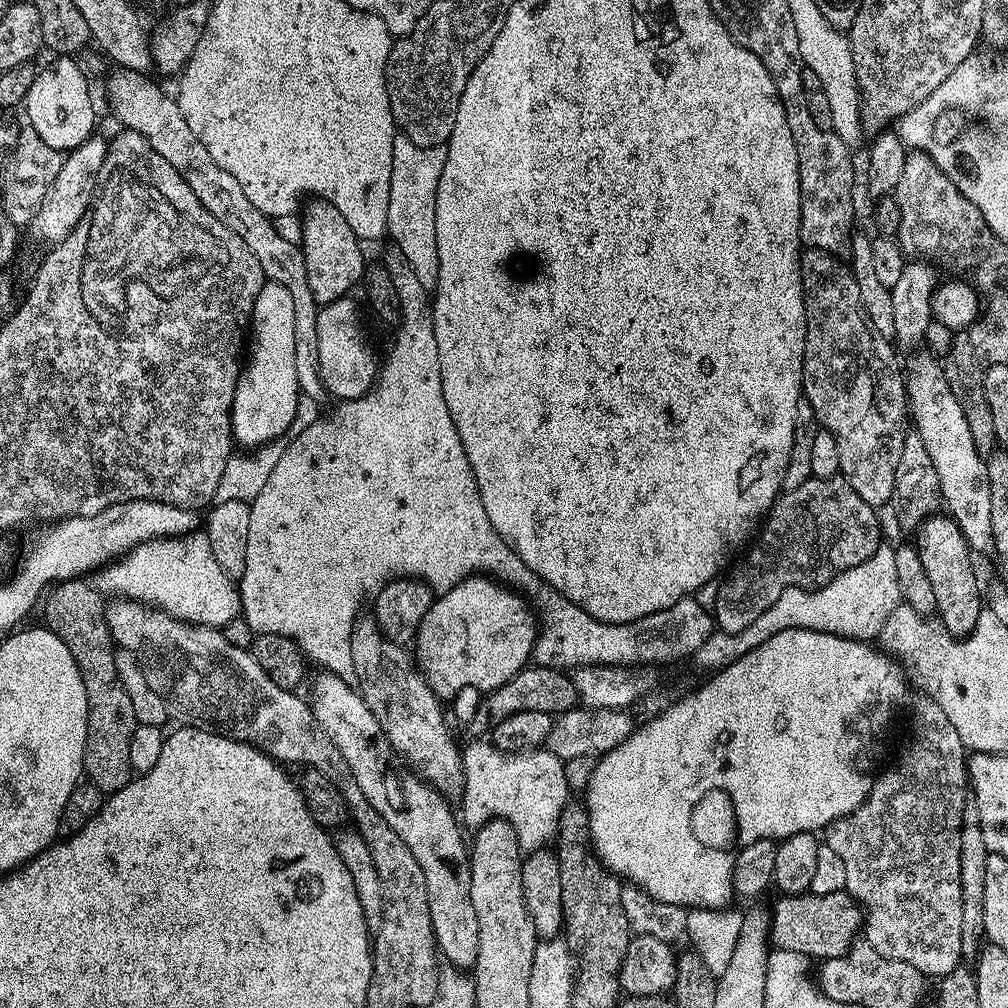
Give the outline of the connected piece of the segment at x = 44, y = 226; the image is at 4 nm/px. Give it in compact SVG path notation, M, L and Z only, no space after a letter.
M99 134L89 136L82 146L73 148L65 155L62 170L58 170L58 178L50 182L50 190L46 190L46 198L42 198L42 206L34 214L30 231L47 246L55 246L67 238L78 226L78 222L87 216L92 207L92 195L96 189L98 170L108 153L108 140Z

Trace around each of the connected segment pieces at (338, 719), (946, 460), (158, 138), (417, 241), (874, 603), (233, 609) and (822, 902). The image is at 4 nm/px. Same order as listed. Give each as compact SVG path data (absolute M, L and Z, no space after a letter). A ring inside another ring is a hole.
M327 670L319 674L321 676L313 682L310 695L310 707L318 726L326 730L326 738L338 747L362 794L386 824L406 842L421 866L439 953L443 959L445 956L449 965L460 970L471 969L478 952L478 918L470 895L471 857L459 819L449 806L451 803L409 766L402 765L399 753L390 746L382 726L378 725L373 712L349 681Z
M931 354L914 357L912 365L908 370L906 368L906 391L910 420L925 443L926 451L930 453L930 462L934 462L940 499L947 515L960 527L973 553L991 553L994 549L994 534L990 518L988 466L974 446L970 424L966 422L966 414L948 384L945 365Z
M117 67L116 72L108 76L108 104L112 107L112 112L121 120L123 127L130 132L142 134L146 142L194 190L194 198L222 222L258 258L258 266L262 266L265 277L278 286L286 286L286 291L290 293L290 299L294 302L294 366L298 370L298 386L301 393L311 400L319 401L325 395L322 374L318 370L318 305L314 294L310 294L310 282L306 278L306 262L300 245L286 242L274 230L271 219L263 216L261 212L250 203L250 198L242 194L242 186L238 186L237 180L233 178L214 158L210 158L210 150L206 150L203 140L198 139L194 130L186 126L186 118L182 118L182 110L175 99L172 100L148 79L143 73L131 72L128 68Z
M402 134L394 138L394 154L390 166L390 206L386 210L387 235L391 243L410 262L414 278L429 290L435 289L438 282L438 246L434 230L434 214L438 198L438 182L446 166L447 147L418 146Z
M884 542L881 543L878 550L874 550L874 554L870 554L870 558L866 558L866 562L858 562L858 566L850 566L850 570L838 574L820 588L787 588L782 590L782 594L778 594L778 599L766 611L758 614L758 618L754 618L754 622L750 622L750 626L746 626L746 630L738 630L738 634L713 630L710 638L706 638L706 642L702 642L702 646L698 646L694 663L704 671L704 674L718 672L721 668L738 662L738 658L742 658L742 654L754 650L754 646L762 646L762 642L767 642L769 638L774 638L774 634L787 628L825 632L835 636L845 636L851 640L875 641L879 637L886 618L890 618L892 611L902 602L900 587L898 586L898 574L894 571L895 553L895 547L891 543L888 545L888 542Z
M202 530L147 540L97 572L104 580L94 580L94 586L103 595L160 607L190 624L221 629L241 615L239 587L219 566L209 536ZM104 584L108 584L108 588L104 589Z
M811 890L801 892L798 896L781 895L780 901L770 908L771 915L771 943L776 948L797 952L800 956L811 958L816 962L823 962L830 958L838 958L846 954L857 943L862 932L864 913L856 899L849 892L835 892L834 894L814 894Z

